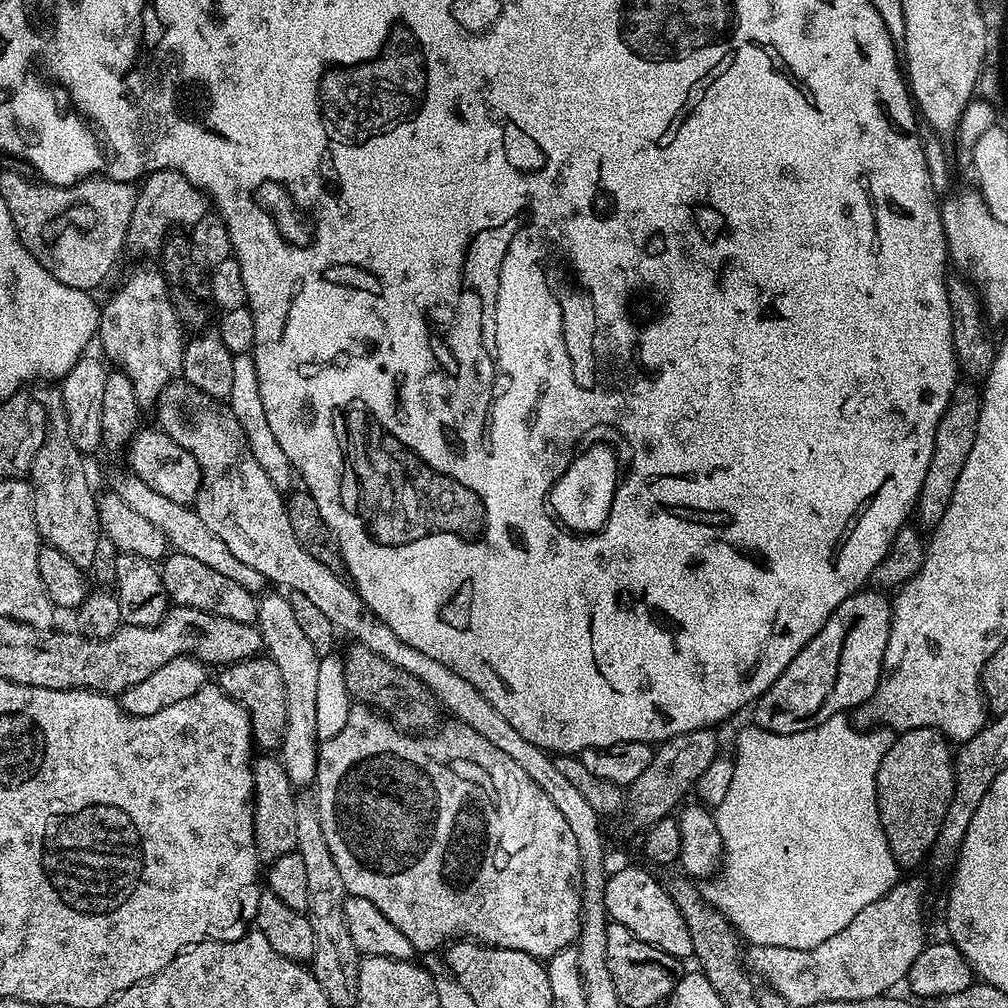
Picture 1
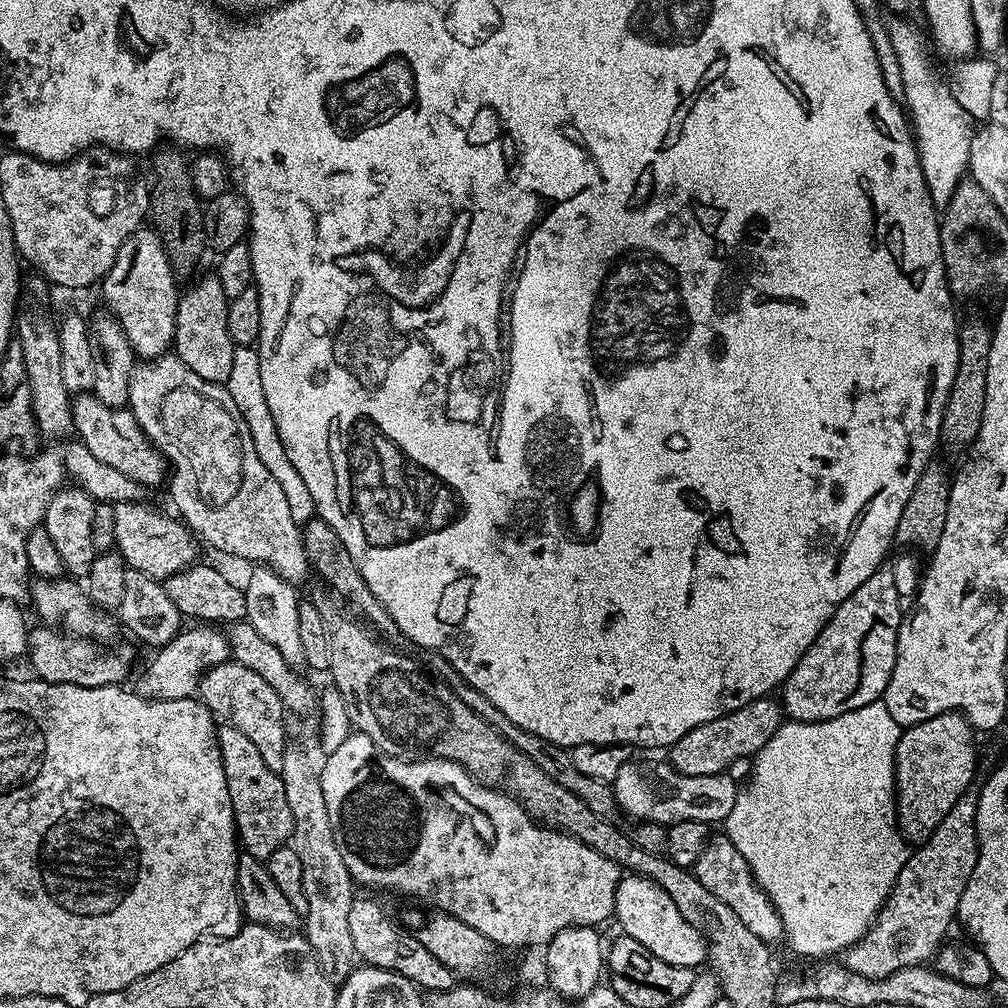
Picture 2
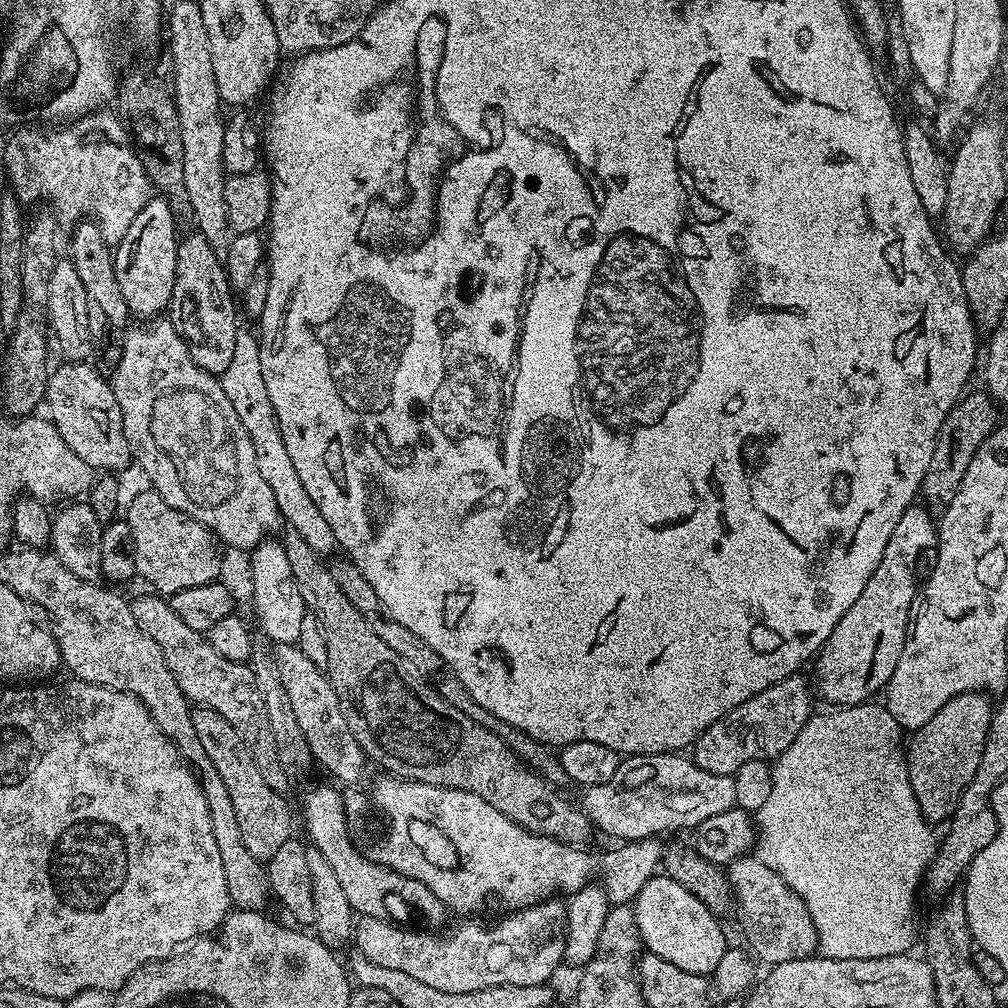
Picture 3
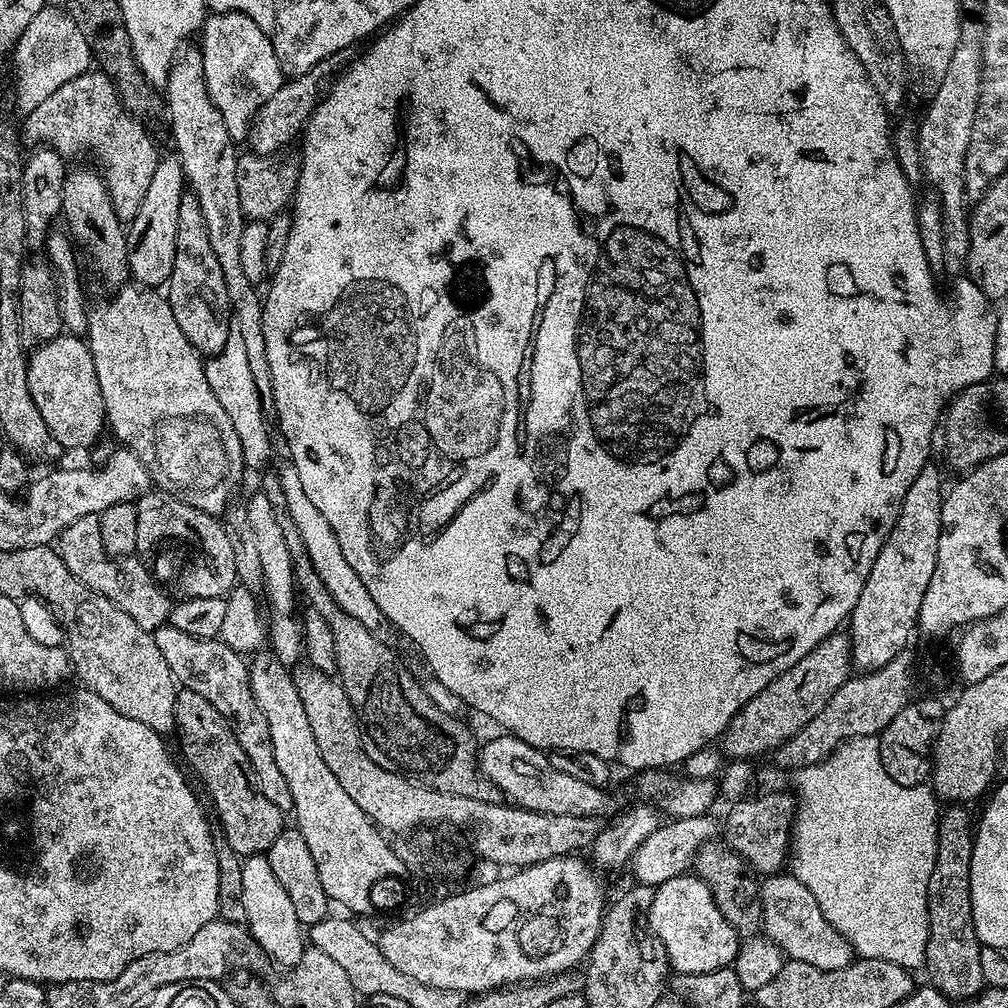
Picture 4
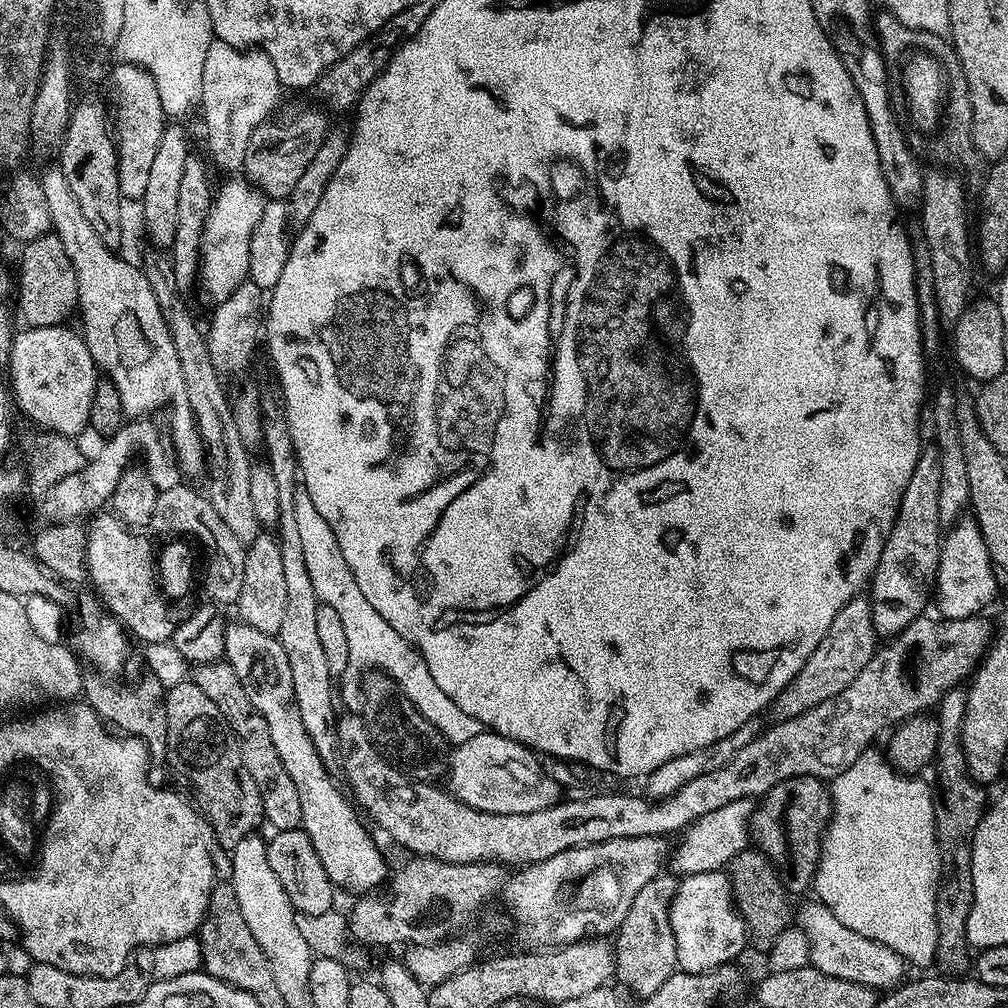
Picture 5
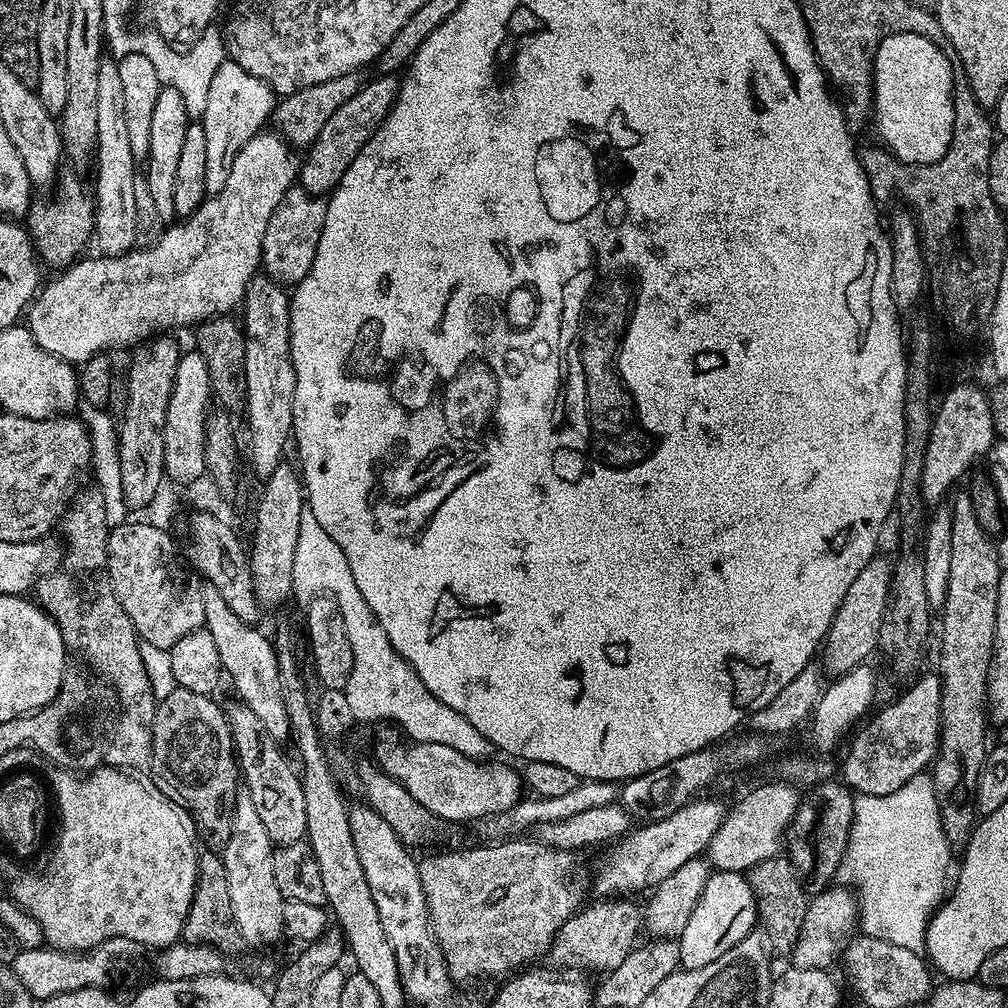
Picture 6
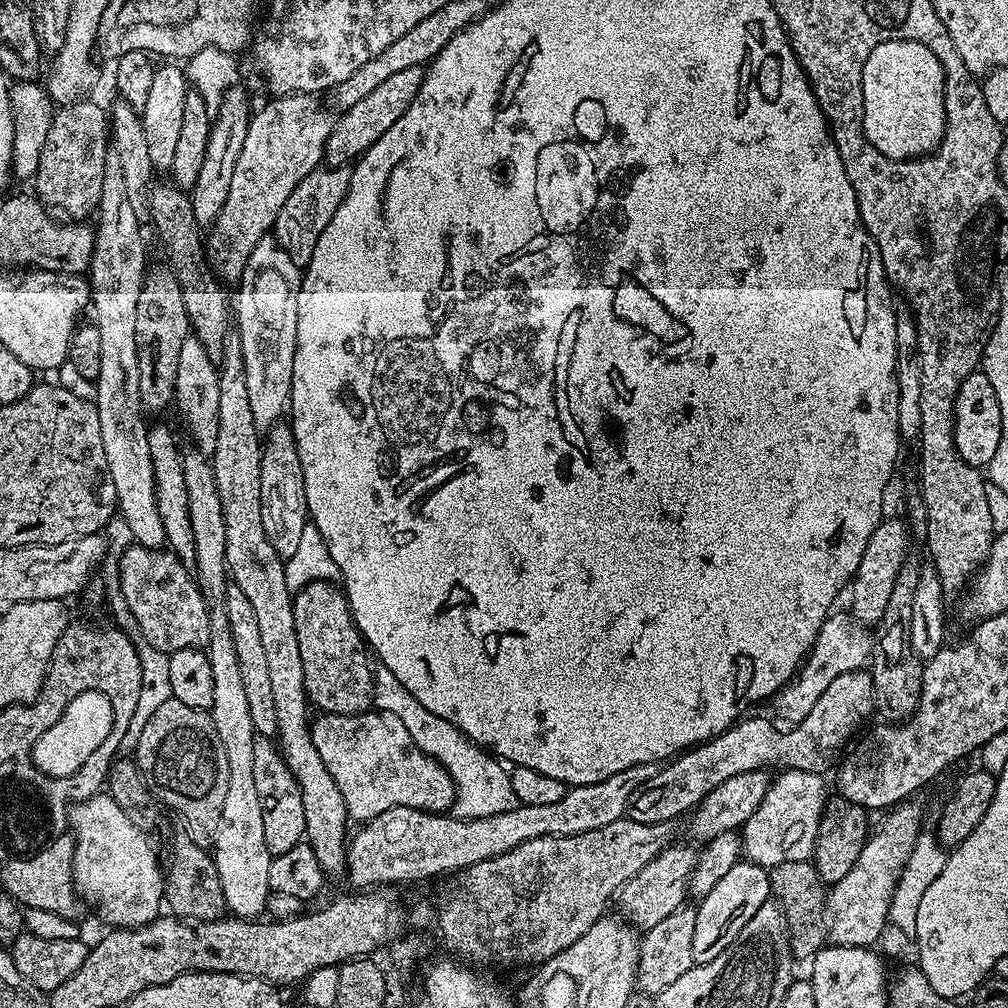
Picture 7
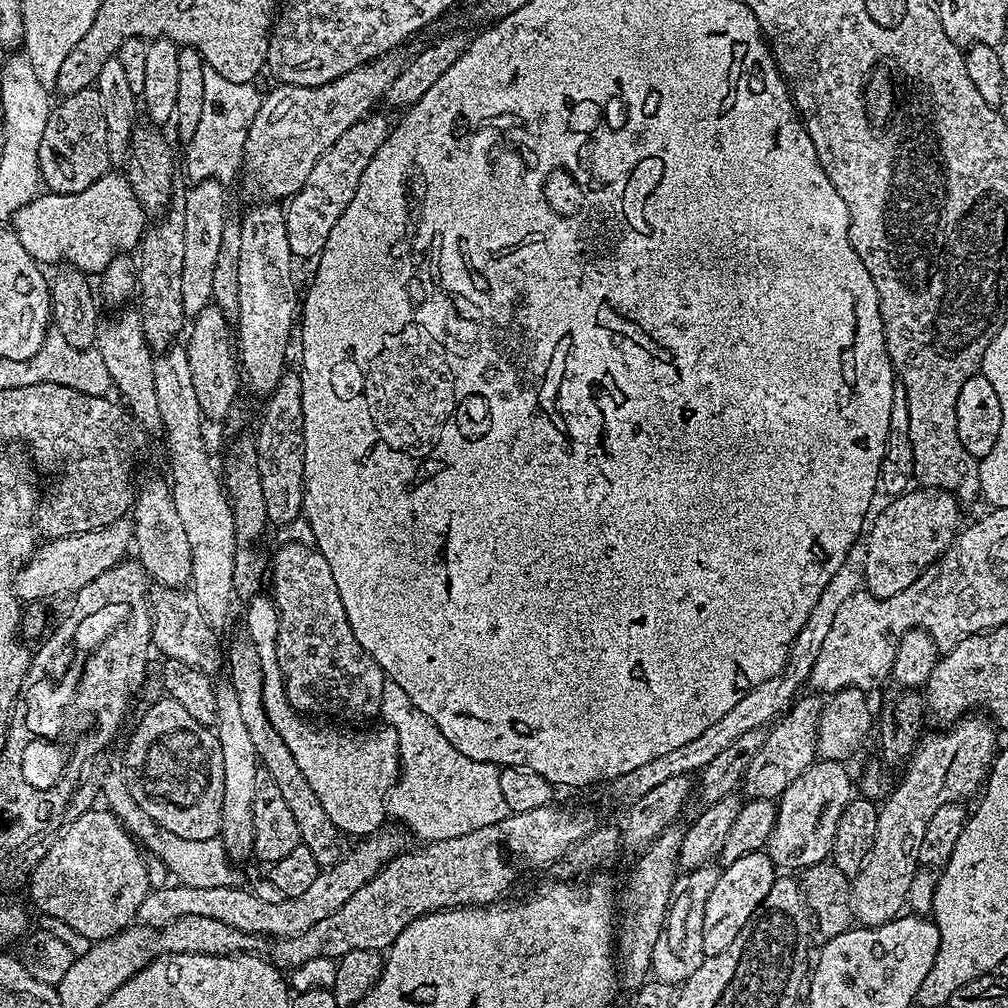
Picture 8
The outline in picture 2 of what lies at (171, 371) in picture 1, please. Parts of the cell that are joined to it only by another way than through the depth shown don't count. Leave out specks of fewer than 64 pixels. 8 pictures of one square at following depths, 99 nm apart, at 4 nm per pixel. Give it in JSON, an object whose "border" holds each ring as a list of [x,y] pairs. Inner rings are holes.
{"border":[[[141,226],[131,232],[118,250],[114,266],[110,266],[110,270],[104,275],[102,289],[104,288],[104,300],[109,304],[105,305],[126,332],[126,338],[130,338],[130,346],[136,351],[137,357],[163,356],[173,347],[176,338],[176,307],[180,301],[176,283],[178,277],[172,272],[159,233],[148,226]]]}

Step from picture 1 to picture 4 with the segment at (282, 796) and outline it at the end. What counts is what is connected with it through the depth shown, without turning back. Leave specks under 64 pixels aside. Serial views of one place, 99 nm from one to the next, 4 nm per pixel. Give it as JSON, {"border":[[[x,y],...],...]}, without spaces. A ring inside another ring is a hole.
{"border":[[[180,688],[176,694],[176,731],[180,736],[180,752],[184,755],[183,763],[196,771],[198,779],[204,783],[212,804],[216,807],[216,816],[220,819],[219,831],[226,836],[230,846],[241,858],[266,854],[270,846],[274,846],[274,838],[286,827],[286,816],[262,795],[256,781],[254,770],[250,766],[250,758],[246,758],[246,750],[232,733],[232,725],[228,719],[202,694],[194,694],[194,690]]]}

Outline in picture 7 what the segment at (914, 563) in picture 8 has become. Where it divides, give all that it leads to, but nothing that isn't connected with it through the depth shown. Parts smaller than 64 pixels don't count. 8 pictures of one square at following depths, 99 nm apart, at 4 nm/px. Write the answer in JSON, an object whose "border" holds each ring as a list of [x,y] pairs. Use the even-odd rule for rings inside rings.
{"border":[[[881,519],[874,534],[870,534],[870,542],[866,542],[866,554],[862,554],[862,562],[858,562],[858,570],[850,585],[850,615],[857,624],[879,625],[886,610],[886,602],[890,602],[890,593],[894,591],[894,580],[898,578],[898,570],[902,570],[905,560],[909,559],[908,540],[910,541],[910,529],[903,519]]]}

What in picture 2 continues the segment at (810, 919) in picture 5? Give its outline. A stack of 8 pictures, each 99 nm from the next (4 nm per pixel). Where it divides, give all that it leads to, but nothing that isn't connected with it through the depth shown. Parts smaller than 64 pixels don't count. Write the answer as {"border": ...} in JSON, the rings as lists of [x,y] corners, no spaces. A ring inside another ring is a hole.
{"border":[[[713,835],[709,839],[702,854],[696,859],[694,871],[698,882],[702,882],[702,886],[706,886],[706,890],[710,890],[710,894],[722,898],[722,902],[726,902],[726,905],[742,918],[743,925],[758,938],[765,942],[783,941],[785,939],[784,927],[779,914],[776,913],[775,906],[770,902],[768,895],[760,889],[760,885],[756,883],[746,858],[742,858],[742,854],[738,854],[738,850],[729,842],[727,835],[719,835]]]}

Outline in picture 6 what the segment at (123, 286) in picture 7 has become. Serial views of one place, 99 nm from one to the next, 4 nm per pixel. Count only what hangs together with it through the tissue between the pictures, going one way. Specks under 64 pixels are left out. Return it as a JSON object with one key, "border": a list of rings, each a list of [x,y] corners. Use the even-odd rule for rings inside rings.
{"border":[[[101,59],[98,66],[98,138],[94,153],[96,168],[96,188],[94,184],[94,201],[96,203],[96,226],[94,229],[95,251],[105,258],[122,257],[133,251],[135,245],[135,204],[134,182],[138,177],[136,164],[138,157],[130,150],[130,133],[126,131],[126,101],[122,99],[122,74],[115,59]]]}

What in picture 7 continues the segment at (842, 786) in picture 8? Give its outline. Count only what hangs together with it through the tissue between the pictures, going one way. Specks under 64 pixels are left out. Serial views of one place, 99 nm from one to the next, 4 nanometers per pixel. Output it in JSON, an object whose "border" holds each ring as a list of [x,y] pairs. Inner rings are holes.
{"border":[[[793,768],[781,771],[780,777],[773,779],[766,790],[766,798],[750,814],[742,829],[742,856],[749,864],[757,864],[769,870],[777,868],[782,862],[811,861],[816,851],[816,839],[818,838],[818,826],[824,813],[824,805],[829,799],[830,793],[824,785],[825,777],[819,772],[807,772],[806,770],[794,770]]]}

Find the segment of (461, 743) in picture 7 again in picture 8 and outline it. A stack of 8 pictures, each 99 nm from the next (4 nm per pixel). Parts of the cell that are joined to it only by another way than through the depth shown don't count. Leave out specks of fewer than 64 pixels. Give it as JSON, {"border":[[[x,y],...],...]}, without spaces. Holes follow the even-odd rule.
{"border":[[[385,682],[382,686],[382,706],[379,719],[398,734],[400,751],[400,776],[388,792],[387,815],[401,820],[420,842],[435,842],[446,838],[458,838],[470,834],[470,830],[482,830],[482,826],[494,826],[509,816],[506,798],[502,798],[502,786],[498,782],[500,768],[494,764],[466,758],[462,750],[454,750],[442,730],[426,718],[406,698],[402,686]]]}

